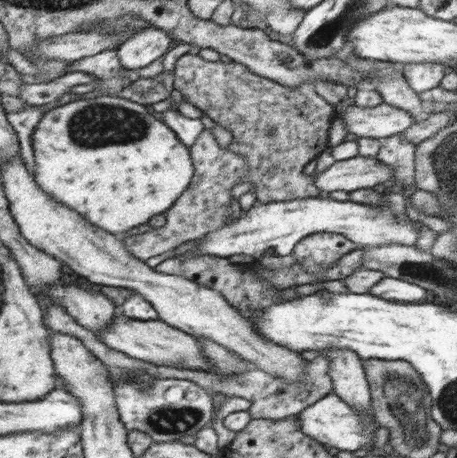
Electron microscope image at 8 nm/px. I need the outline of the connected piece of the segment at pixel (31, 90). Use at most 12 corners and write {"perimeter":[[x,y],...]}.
{"perimeter":[[66,72],[49,82],[23,84],[17,97],[28,105],[54,101],[95,76]]}

